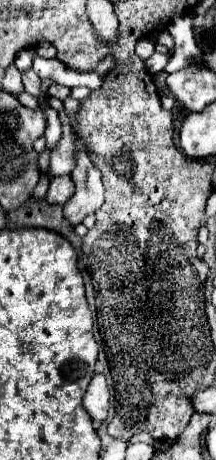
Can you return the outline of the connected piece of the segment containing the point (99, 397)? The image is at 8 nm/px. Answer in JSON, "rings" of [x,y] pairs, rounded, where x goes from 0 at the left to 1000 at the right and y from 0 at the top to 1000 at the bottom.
{"rings":[[[435,815],[389,859],[389,889],[435,915],[481,915],[500,902],[500,841],[481,815]]]}

